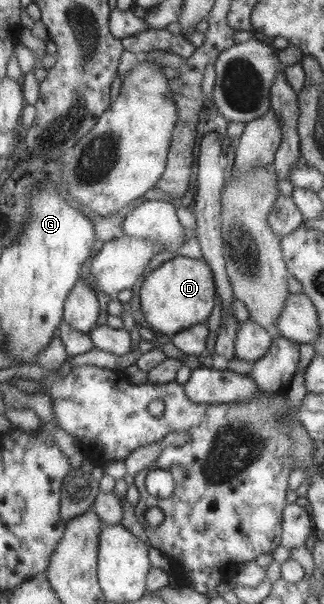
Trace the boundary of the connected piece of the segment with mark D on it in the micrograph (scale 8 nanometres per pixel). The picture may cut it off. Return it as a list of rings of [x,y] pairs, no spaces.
[[[169,257],[167,261],[163,261],[152,270],[146,271],[143,275],[143,279],[143,284],[141,285],[141,289],[139,289],[140,309],[142,310],[151,331],[164,341],[167,341],[170,336],[185,328],[193,327],[197,322],[205,321],[211,312],[211,308],[213,308],[213,300],[215,300],[216,297],[216,288],[211,269],[204,261],[203,257]]]

